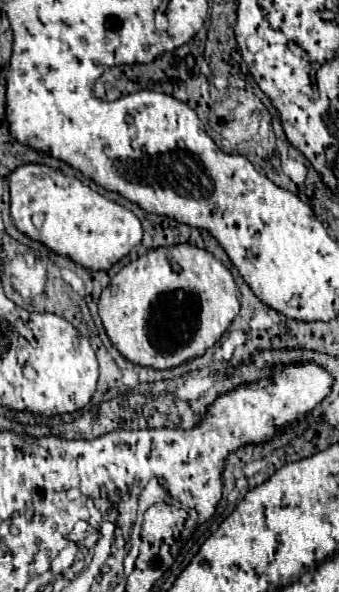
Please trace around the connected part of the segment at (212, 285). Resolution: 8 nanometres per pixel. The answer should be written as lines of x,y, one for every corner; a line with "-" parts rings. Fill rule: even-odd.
179,244
149,250
147,254
123,266
113,276
111,284
101,292
99,316
109,340
127,360
139,366
161,370
185,364
187,360
197,358
211,348
239,314
239,306
239,292
229,268
221,264
209,250
199,250
191,244

